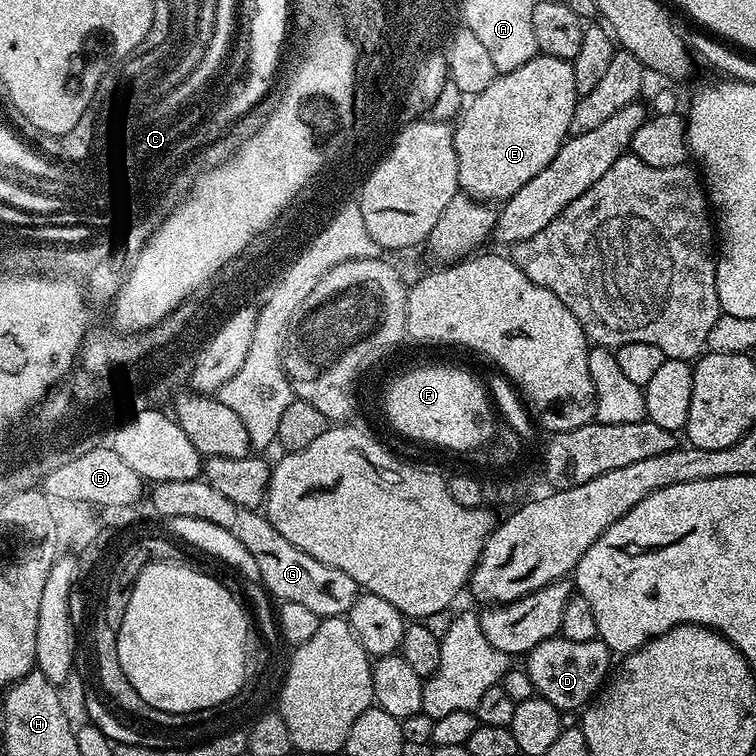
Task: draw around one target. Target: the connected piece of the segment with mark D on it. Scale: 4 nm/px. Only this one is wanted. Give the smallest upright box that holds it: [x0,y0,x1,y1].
[526,634,614,714]

